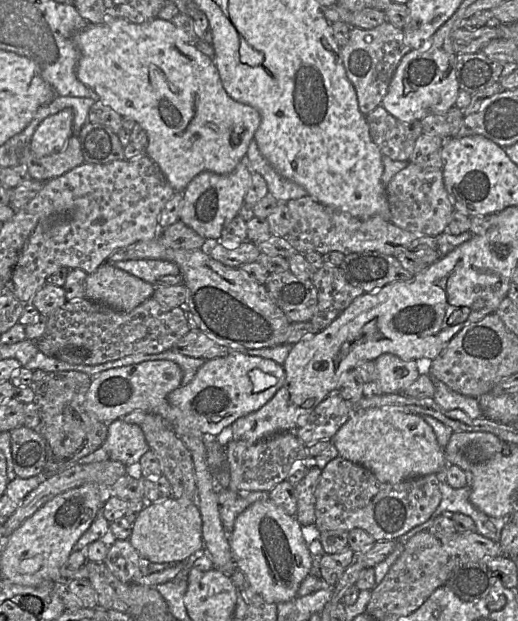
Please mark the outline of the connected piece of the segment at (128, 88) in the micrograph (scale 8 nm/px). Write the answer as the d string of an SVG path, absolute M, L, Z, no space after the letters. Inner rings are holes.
M155 18L134 23L115 19L96 25L88 24L76 35L76 45L79 50L77 78L96 94L97 100L123 118L133 119L146 131L148 144L145 153L157 164L176 192L184 191L204 171L228 174L246 160L248 146L261 124L259 111L228 95L214 59L200 52L171 21Z

